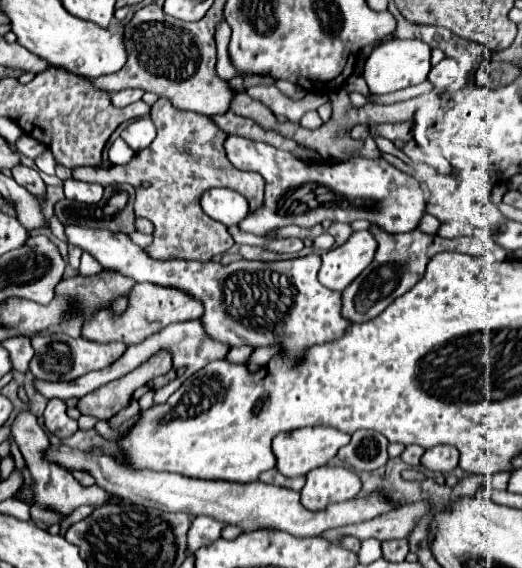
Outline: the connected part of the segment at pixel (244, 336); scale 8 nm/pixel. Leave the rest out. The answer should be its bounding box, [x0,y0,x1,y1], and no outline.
[64,226,350,356]

